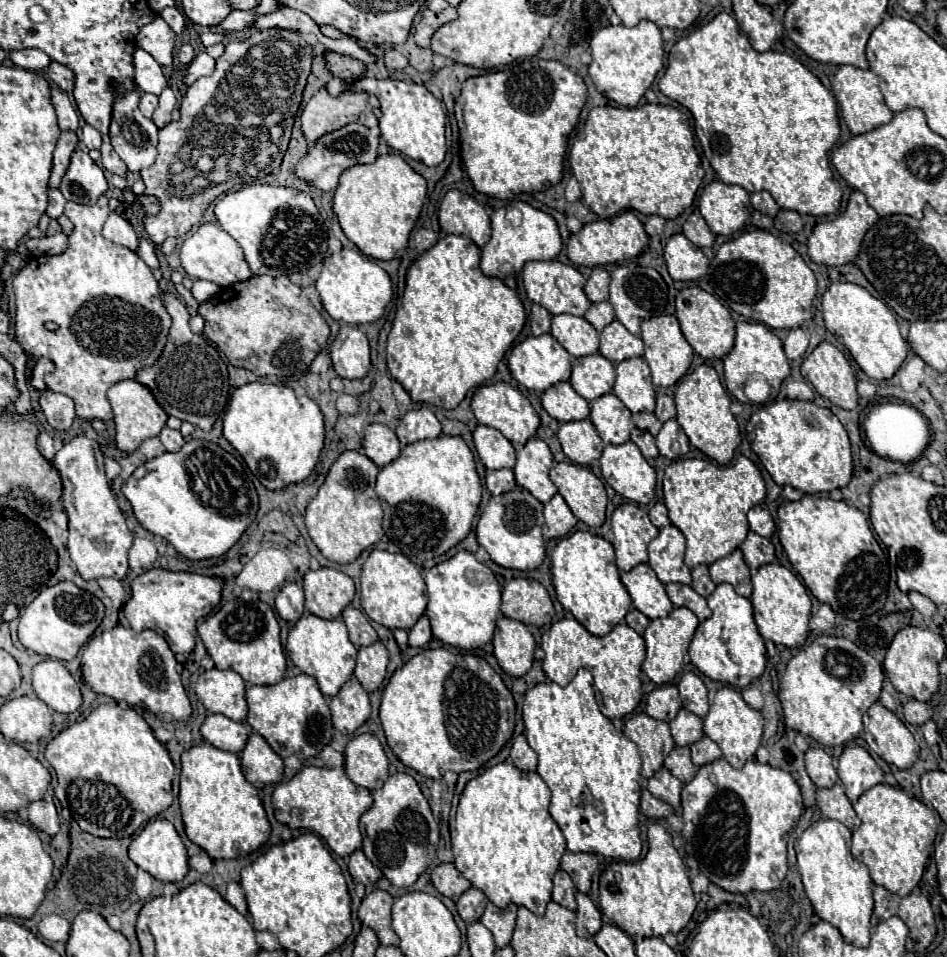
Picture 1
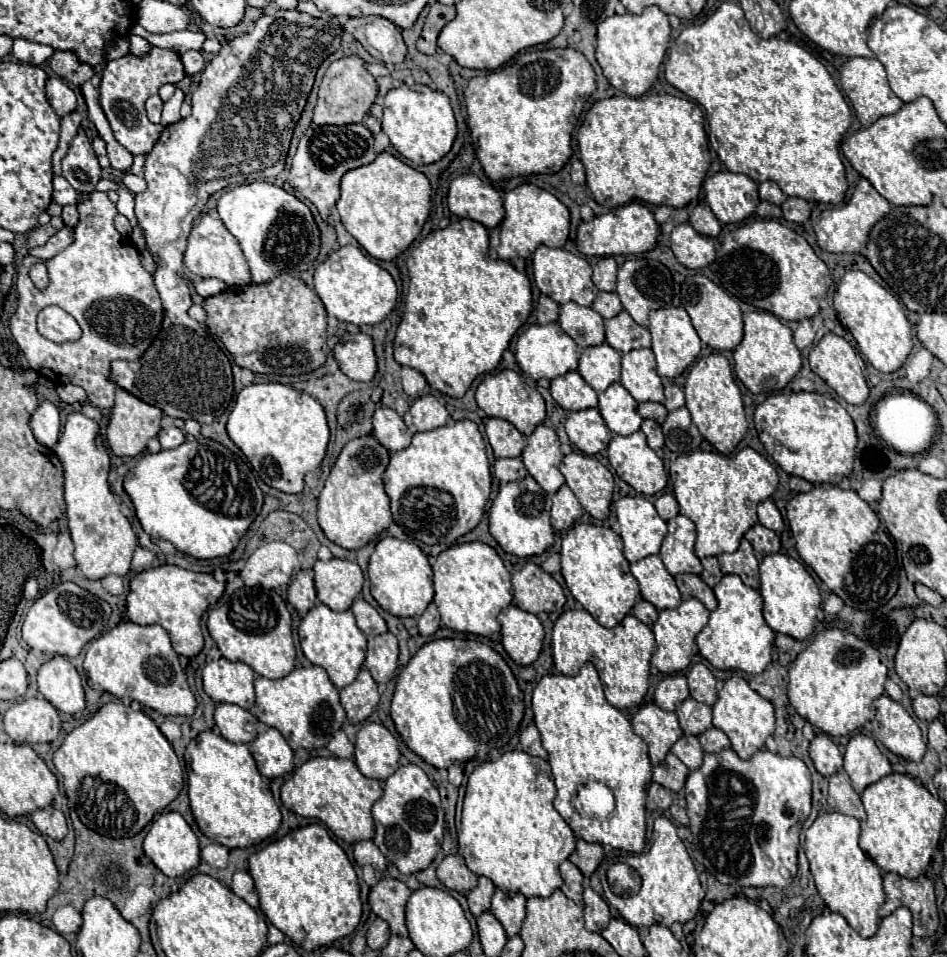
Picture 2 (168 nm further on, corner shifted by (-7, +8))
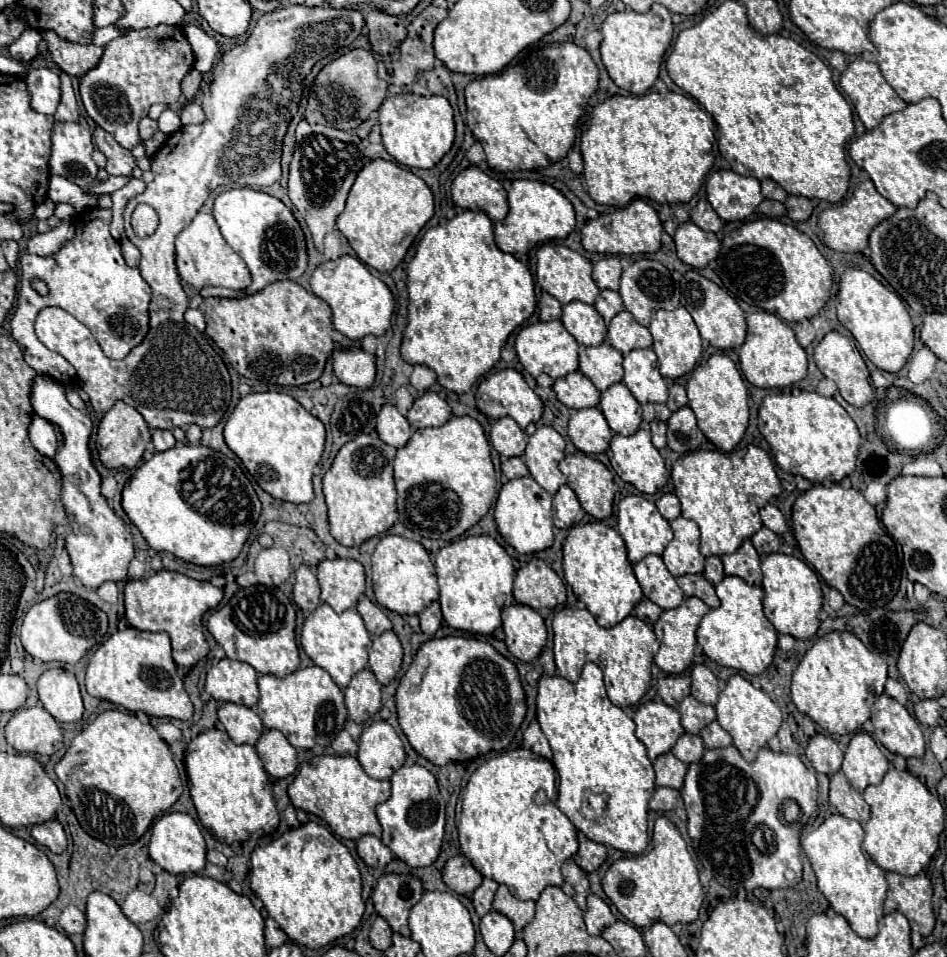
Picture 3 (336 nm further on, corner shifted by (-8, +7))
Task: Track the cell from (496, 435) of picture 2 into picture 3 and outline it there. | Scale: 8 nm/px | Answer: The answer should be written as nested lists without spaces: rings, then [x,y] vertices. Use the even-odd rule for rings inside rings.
[[[501,417],[491,425],[491,445],[499,455],[519,457],[525,451],[527,437],[511,417]]]

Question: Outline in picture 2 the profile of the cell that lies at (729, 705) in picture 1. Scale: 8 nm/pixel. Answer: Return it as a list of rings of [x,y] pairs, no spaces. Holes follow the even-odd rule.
[[[732,676],[724,682],[724,688],[718,692],[718,700],[712,706],[714,726],[720,728],[732,742],[732,748],[742,760],[750,760],[766,742],[768,736],[774,734],[774,706],[770,700],[762,698],[754,692],[748,682],[740,676]]]

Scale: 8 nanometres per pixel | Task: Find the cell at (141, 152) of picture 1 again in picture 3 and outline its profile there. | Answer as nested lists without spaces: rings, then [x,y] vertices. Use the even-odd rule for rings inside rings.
[[[157,25],[113,39],[105,45],[101,63],[79,83],[87,115],[131,151],[139,143],[139,121],[149,113],[149,107],[159,101],[175,103],[181,97],[181,79],[193,67],[193,59],[193,49],[181,27]]]

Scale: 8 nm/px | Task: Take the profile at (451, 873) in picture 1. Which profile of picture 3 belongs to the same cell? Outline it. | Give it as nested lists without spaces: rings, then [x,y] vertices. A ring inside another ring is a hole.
[[[457,855],[447,859],[443,867],[443,881],[451,891],[459,895],[471,895],[481,885],[483,877],[467,857]]]

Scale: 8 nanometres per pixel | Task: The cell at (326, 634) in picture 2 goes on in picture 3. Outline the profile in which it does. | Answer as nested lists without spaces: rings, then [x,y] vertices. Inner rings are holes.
[[[323,603],[305,619],[303,629],[301,629],[301,645],[303,645],[305,653],[309,655],[309,659],[313,659],[315,665],[325,669],[331,675],[331,679],[341,689],[345,689],[347,683],[351,681],[351,677],[367,667],[371,639],[369,639],[369,633],[363,625],[361,615],[357,613],[357,609],[347,609],[343,613],[335,613],[327,603]]]

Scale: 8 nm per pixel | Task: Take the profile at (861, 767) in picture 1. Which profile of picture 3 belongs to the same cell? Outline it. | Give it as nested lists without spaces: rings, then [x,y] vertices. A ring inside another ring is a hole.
[[[855,733],[845,749],[843,773],[849,783],[863,791],[869,785],[877,785],[889,769],[889,761],[879,751],[875,741],[867,733]]]

